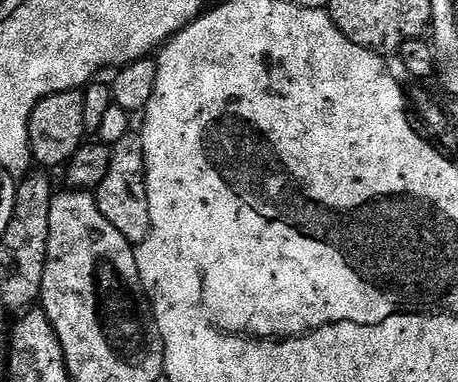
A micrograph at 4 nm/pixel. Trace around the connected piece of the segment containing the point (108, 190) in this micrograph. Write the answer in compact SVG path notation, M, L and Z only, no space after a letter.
M129 133L114 144L111 164L108 165L104 181L96 188L96 198L100 205L100 213L108 217L108 222L115 229L120 229L120 233L124 233L124 237L131 245L137 245L146 240L150 232L150 214L146 192L146 161L141 134Z

